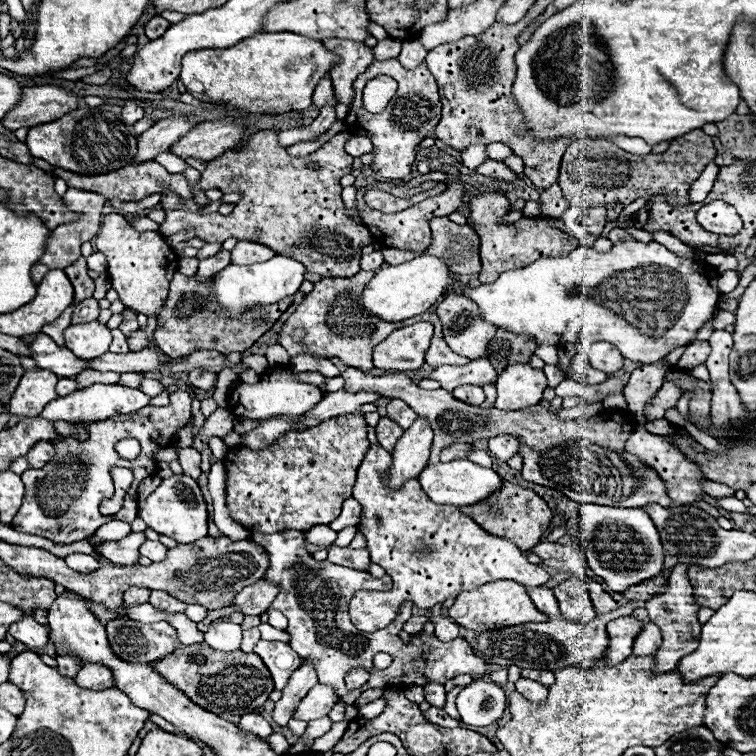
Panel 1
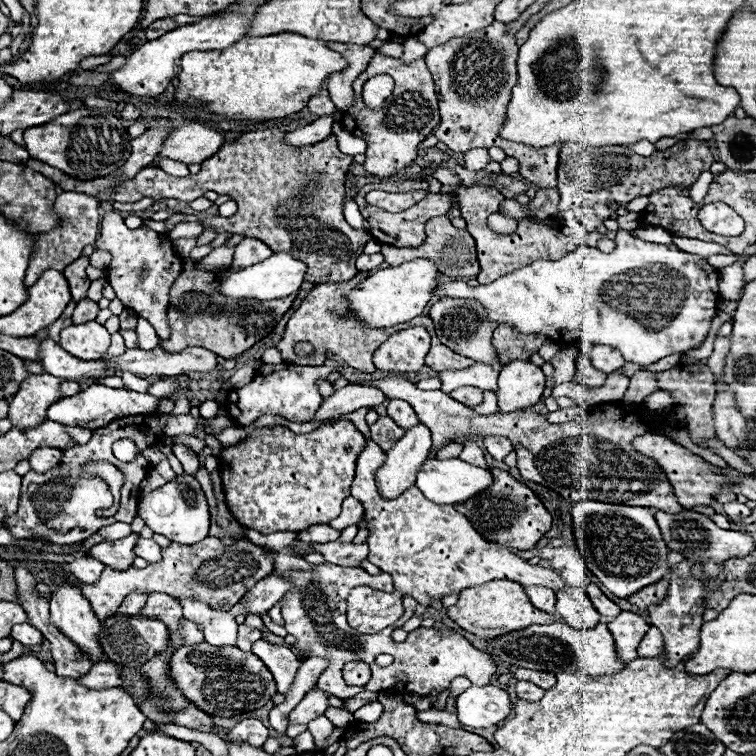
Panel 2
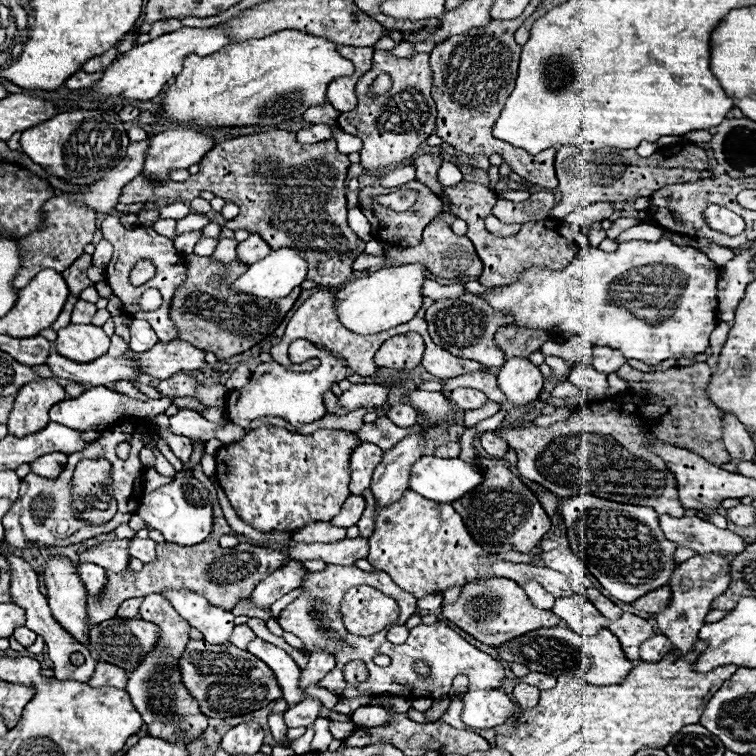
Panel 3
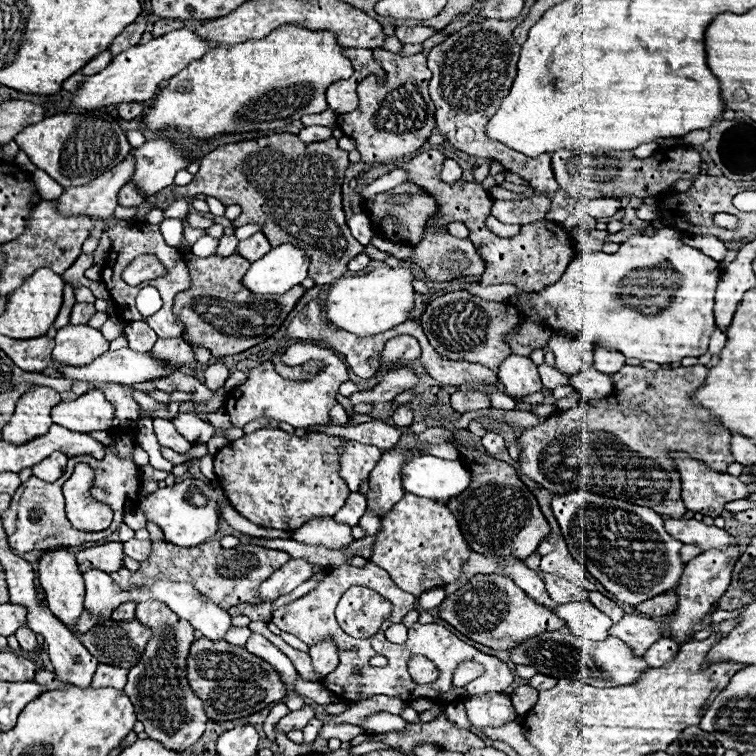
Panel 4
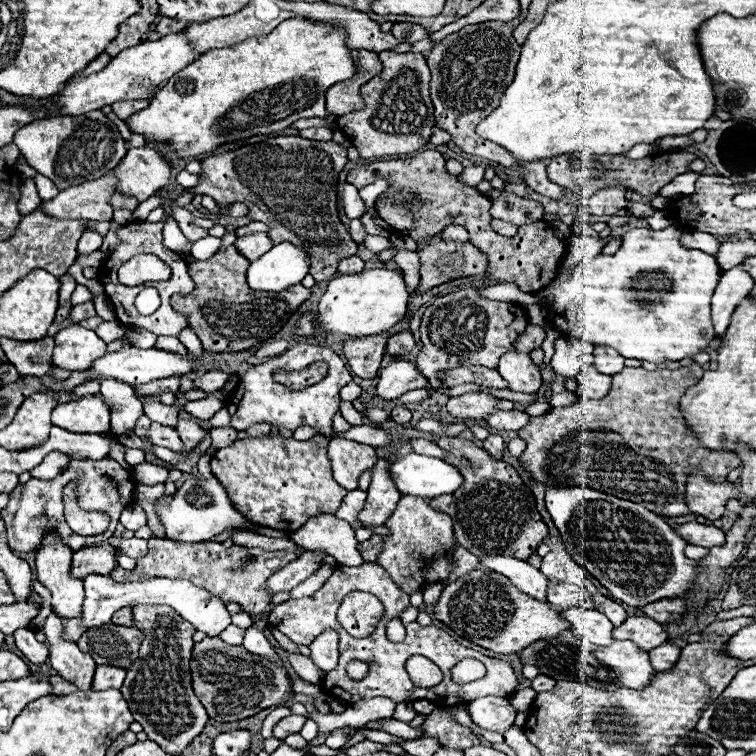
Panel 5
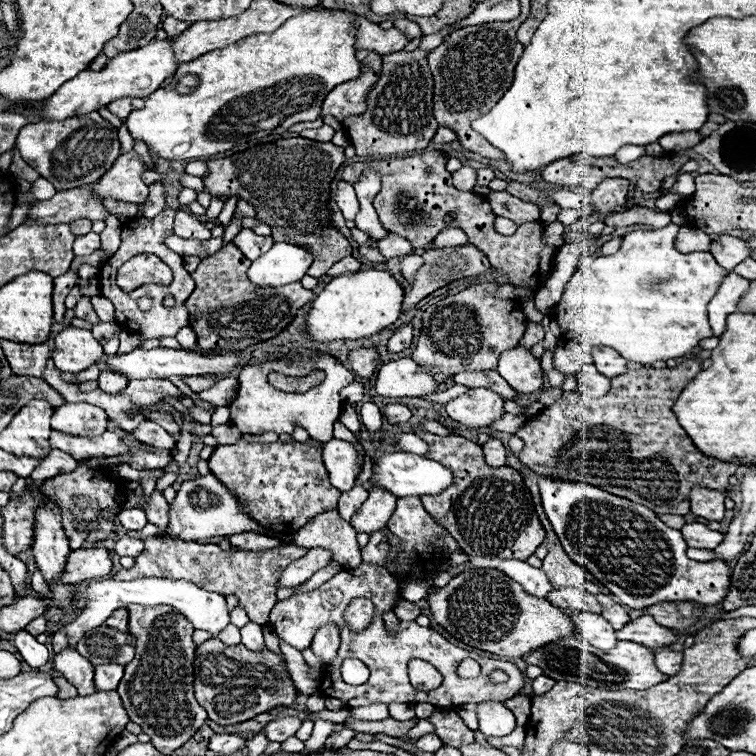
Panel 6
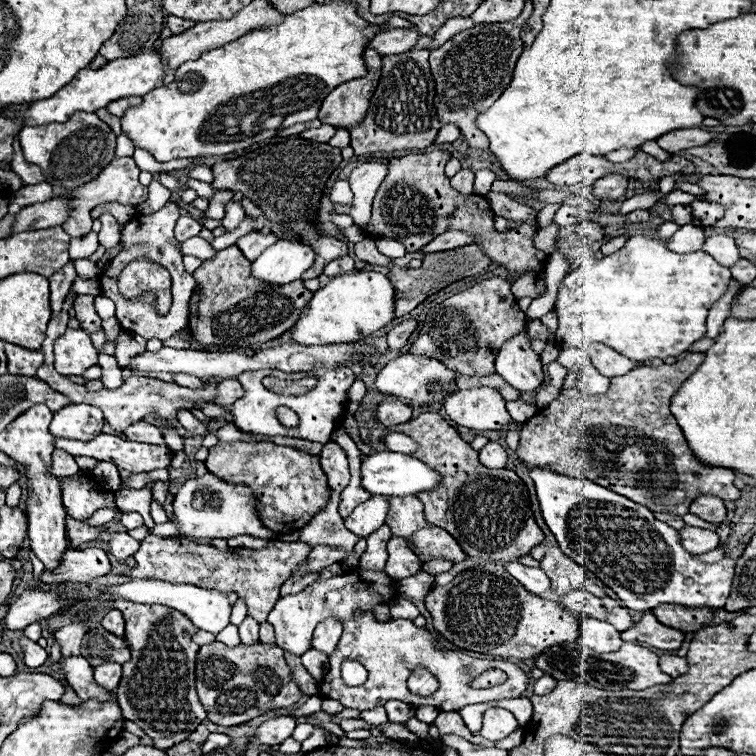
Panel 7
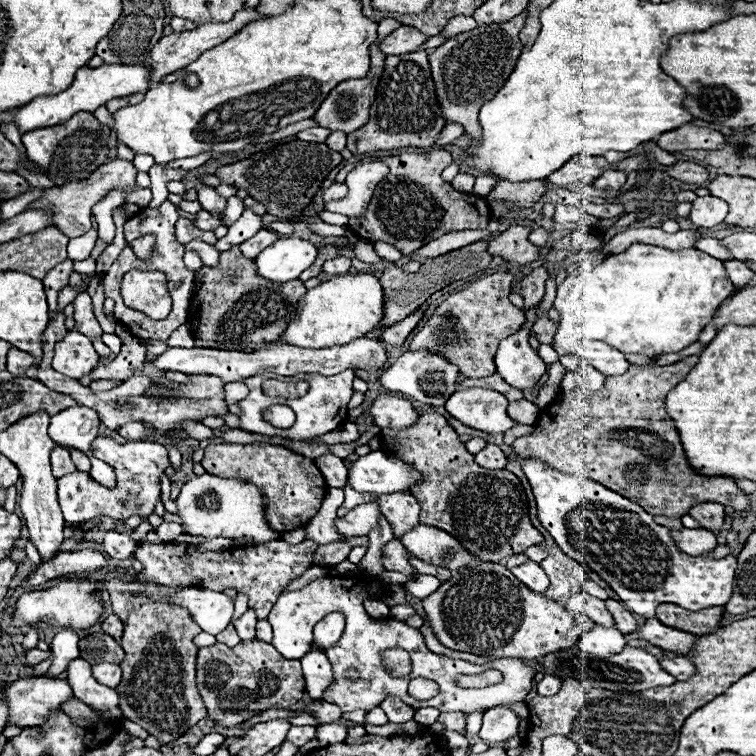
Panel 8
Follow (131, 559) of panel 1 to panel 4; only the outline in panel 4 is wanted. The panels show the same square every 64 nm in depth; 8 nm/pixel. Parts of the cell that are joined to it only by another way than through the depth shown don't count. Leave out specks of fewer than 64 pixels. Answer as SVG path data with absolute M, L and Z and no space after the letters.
M106 542L102 546L92 546L86 550L80 550L76 554L78 570L86 572L86 568L96 568L102 572L114 572L122 568L122 542Z

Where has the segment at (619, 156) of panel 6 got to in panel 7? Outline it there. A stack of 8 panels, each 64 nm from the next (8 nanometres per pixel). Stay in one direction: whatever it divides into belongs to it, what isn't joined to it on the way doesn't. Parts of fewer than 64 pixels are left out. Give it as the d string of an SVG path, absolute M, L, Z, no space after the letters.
M622 148L622 150L614 150L614 152L608 152L606 158L612 160L612 162L626 162L630 160L638 150L636 148Z

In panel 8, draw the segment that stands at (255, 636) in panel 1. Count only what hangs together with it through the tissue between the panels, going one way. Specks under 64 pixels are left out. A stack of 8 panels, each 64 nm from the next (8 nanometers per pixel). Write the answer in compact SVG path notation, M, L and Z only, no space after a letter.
M230 624L224 632L220 632L216 638L218 638L218 642L222 642L222 644L226 644L226 646L230 646L230 648L242 642L242 640L238 638L238 634L236 634L236 630L234 630L234 626L232 626L232 624Z

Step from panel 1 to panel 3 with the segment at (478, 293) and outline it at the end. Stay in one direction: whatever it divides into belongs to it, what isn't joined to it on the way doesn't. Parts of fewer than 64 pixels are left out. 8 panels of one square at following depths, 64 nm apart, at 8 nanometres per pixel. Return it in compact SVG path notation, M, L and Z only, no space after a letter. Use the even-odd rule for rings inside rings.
M664 230L658 242L620 242L616 252L602 252L600 248L591 246L581 247L562 272L530 268L518 282L482 298L494 308L512 314L518 326L542 328L550 334L586 336L596 346L620 350L628 360L660 364L668 358L694 358L706 352L710 332L716 328L716 282L720 276L720 266L696 248L678 246L670 238L672 232ZM427 279L423 283L422 293L425 297L438 300L438 298L454 298L464 294L466 288L462 284L452 284L452 286L440 286L435 280Z

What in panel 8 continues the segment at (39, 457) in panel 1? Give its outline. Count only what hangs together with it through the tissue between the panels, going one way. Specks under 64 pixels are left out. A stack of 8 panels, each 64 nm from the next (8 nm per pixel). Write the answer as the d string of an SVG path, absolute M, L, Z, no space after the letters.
M56 446L52 450L50 462L52 462L52 472L54 472L56 478L62 478L62 476L66 476L66 474L76 470L76 466L70 460L70 452L66 448L60 448L60 446Z

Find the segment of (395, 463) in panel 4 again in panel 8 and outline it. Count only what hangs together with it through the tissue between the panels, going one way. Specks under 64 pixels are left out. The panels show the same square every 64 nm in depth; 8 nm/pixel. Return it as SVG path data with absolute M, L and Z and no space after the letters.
M378 502L362 504L358 508L352 508L346 516L336 518L336 528L340 536L354 538L354 536L366 536L376 524L378 524Z

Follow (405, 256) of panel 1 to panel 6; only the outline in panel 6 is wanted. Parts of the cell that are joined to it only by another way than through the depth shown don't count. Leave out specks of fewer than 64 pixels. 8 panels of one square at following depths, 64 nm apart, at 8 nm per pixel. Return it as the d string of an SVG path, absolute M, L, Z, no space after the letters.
M472 244L466 246L456 246L456 248L434 248L434 250L426 250L424 252L424 266L414 274L414 280L402 280L402 288L404 288L404 300L402 300L402 312L410 310L412 306L416 306L422 298L426 298L428 294L432 294L434 290L460 280L460 278L468 278L468 276L478 276L484 274L486 268L490 268L490 264L486 264L486 256Z

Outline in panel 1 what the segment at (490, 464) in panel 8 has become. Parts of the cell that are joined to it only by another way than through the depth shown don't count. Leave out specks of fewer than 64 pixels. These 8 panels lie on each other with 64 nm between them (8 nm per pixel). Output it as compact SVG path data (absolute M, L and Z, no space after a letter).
M504 434L504 436L494 436L494 438L488 440L490 452L492 452L498 460L502 460L502 462L506 462L510 456L518 454L518 444L520 444L518 438L508 436L508 434Z

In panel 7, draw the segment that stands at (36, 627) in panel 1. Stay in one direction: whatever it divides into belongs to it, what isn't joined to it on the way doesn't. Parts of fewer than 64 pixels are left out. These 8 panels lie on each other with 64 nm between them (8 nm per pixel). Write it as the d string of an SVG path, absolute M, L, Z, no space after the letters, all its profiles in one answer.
M22 638L20 646L22 646L22 652L24 652L24 664L26 666L38 668L38 666L42 666L46 662L48 652L44 648L40 648L36 642L30 642L28 638Z

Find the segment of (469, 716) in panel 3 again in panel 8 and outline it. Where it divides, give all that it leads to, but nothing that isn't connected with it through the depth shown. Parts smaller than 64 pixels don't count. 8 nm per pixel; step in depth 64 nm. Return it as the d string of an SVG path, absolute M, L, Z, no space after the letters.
M494 706L484 712L478 736L486 742L506 742L518 734L518 714L506 706Z

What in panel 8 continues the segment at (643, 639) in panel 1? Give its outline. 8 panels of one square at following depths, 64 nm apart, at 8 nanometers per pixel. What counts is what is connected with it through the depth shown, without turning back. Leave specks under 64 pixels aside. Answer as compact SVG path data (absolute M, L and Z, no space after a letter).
M676 656L672 660L662 660L660 662L666 672L670 672L676 680L690 680L696 674L696 666L686 658L686 656Z

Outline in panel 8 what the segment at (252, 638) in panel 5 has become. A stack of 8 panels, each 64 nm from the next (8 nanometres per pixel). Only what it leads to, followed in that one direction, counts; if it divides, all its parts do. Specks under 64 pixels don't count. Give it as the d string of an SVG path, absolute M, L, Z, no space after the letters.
M248 608L236 622L234 622L234 626L236 626L236 632L238 632L238 636L242 638L242 640L252 640L252 638L256 638L256 634L254 634L254 628L256 628L256 622L258 622L258 618L256 618L256 612L252 610L252 608Z

